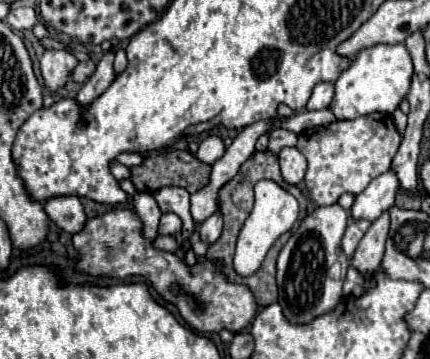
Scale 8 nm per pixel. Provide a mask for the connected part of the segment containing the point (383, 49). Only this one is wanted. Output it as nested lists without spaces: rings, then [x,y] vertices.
[[[376,44],[360,50],[352,64],[334,82],[334,98],[330,104],[338,120],[352,120],[372,112],[392,114],[410,90],[414,68],[404,44]]]

